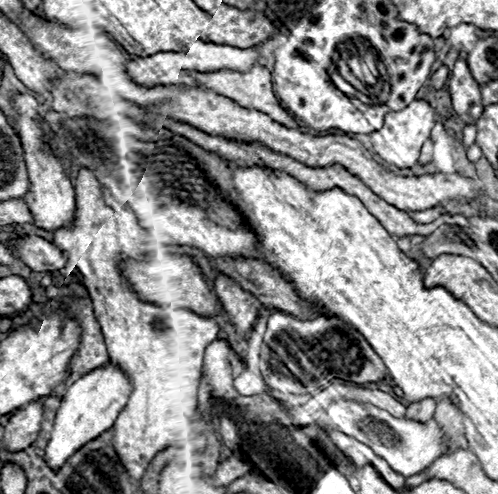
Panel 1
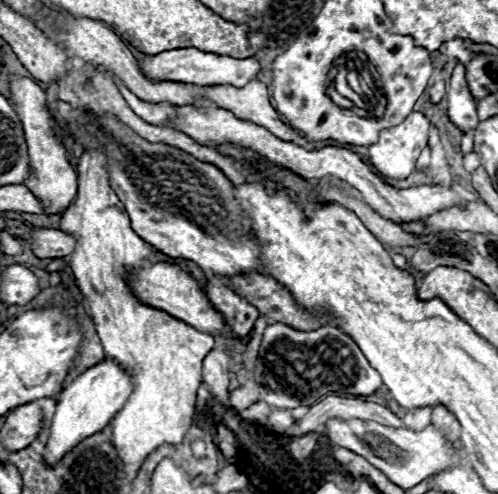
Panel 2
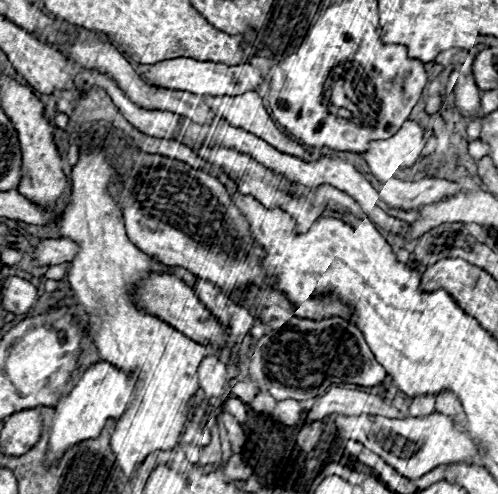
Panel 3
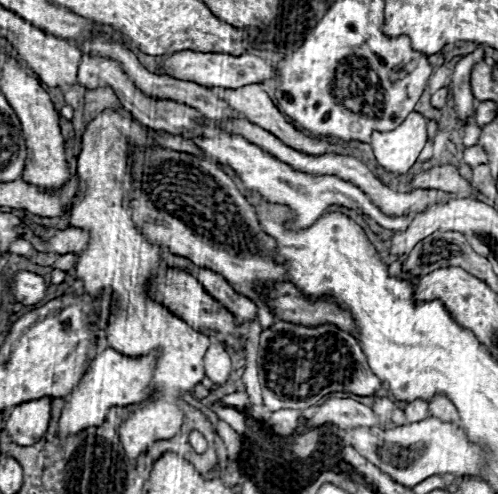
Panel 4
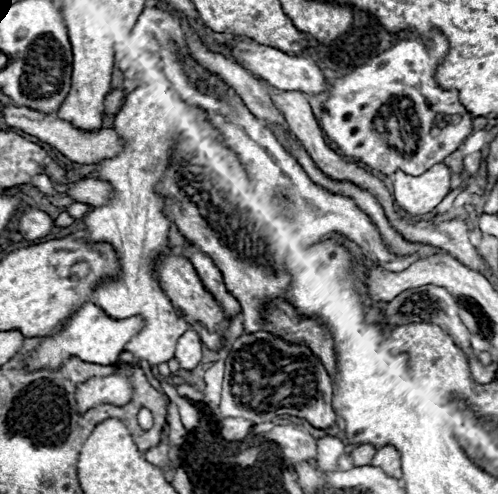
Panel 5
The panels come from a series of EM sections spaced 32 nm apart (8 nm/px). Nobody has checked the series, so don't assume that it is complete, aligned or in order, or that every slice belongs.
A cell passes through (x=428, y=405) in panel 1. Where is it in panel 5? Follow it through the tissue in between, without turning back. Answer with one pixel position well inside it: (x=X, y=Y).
(x=361, y=456)

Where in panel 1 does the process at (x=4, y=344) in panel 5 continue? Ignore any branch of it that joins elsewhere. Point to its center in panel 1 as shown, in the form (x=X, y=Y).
(x=23, y=428)

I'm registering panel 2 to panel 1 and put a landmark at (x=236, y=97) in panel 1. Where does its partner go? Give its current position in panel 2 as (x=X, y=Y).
(x=232, y=109)

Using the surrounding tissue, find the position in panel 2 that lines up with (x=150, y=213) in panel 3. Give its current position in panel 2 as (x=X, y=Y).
(x=155, y=204)

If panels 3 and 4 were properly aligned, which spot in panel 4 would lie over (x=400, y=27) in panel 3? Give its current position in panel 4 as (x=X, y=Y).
(x=405, y=18)

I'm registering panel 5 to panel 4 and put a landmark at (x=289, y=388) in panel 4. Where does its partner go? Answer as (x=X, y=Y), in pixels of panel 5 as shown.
(x=248, y=397)

